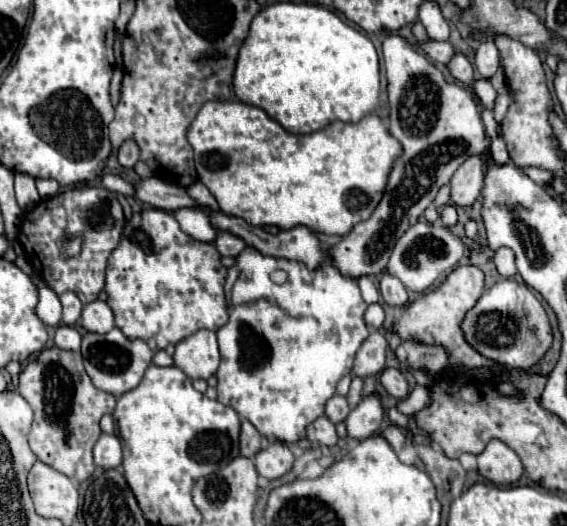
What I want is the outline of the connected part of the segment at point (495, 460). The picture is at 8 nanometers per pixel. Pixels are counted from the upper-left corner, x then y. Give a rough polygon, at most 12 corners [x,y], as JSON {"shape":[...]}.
{"shape":[[492,439],[478,455],[478,473],[492,483],[520,479],[524,465]]}

